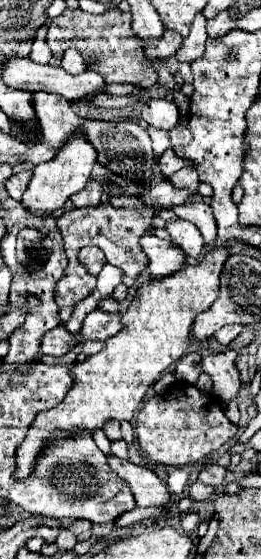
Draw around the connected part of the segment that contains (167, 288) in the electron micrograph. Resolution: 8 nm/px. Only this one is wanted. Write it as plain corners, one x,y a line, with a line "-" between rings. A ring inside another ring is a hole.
215,247
205,253
195,267
185,265
173,275
141,283
127,313
121,317
123,329
115,337
107,339
97,355
89,355
83,363
77,363
73,369
75,383
65,399
57,407
41,411
35,417
25,441
17,449
17,479
31,473
37,453
49,439
55,439
57,429
95,431
101,429
109,417
131,421
147,389
189,349
195,317
209,309
209,305
219,297
221,269
227,257
229,247

